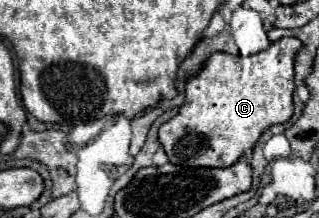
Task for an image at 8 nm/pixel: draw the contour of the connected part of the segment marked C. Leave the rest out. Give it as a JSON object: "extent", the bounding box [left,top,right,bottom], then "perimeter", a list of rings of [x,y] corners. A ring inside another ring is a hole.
{"extent":[159,38,301,168],"perimeter":[[[281,38],[267,50],[249,58],[215,52],[205,60],[199,74],[185,80],[185,102],[177,116],[159,128],[159,142],[171,164],[185,168],[227,168],[235,164],[249,148],[255,146],[263,130],[273,124],[283,124],[293,114],[293,60],[301,42],[297,38]]]}

